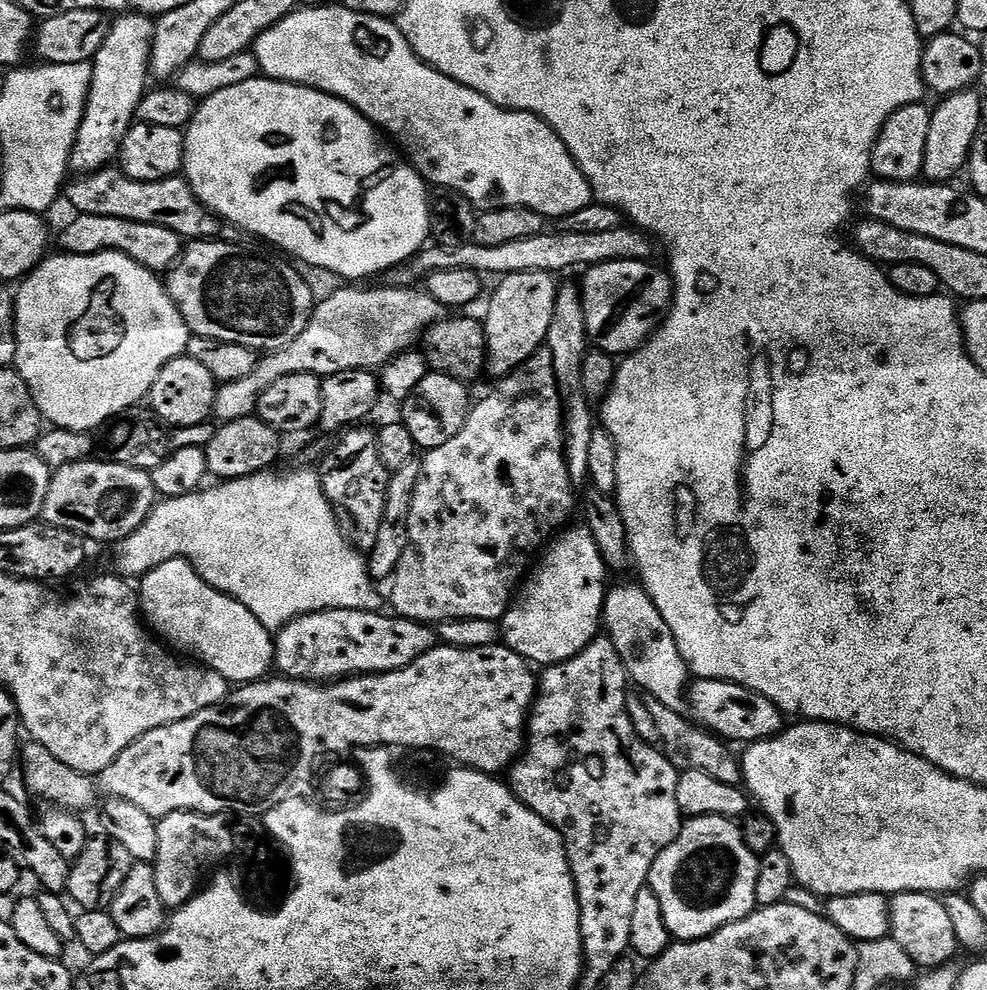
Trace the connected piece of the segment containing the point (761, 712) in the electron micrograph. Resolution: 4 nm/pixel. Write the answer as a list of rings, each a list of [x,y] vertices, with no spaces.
[[[693,679],[686,695],[688,698],[688,712],[691,719],[699,724],[701,728],[707,728],[712,735],[720,737],[725,742],[737,740],[740,746],[747,746],[756,740],[768,740],[772,736],[777,736],[786,727],[785,713],[781,712],[774,702],[770,702],[770,698],[766,698],[746,686],[735,684],[729,680]]]

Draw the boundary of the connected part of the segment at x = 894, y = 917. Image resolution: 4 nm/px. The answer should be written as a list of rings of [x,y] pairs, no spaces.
[[[898,892],[889,899],[890,937],[924,970],[940,968],[958,952],[954,925],[946,914],[944,901],[931,892]]]

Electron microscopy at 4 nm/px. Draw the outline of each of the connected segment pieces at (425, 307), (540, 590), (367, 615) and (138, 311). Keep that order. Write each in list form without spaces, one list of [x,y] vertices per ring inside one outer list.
[[[340,286],[337,292],[332,292],[324,301],[317,303],[312,309],[308,325],[290,342],[290,346],[282,346],[278,350],[261,355],[256,361],[256,369],[246,378],[238,378],[238,382],[220,384],[216,390],[212,416],[217,421],[237,420],[253,415],[256,411],[258,398],[278,378],[286,378],[290,374],[314,374],[321,378],[330,374],[342,374],[342,370],[379,370],[392,359],[402,356],[413,347],[412,344],[421,339],[432,325],[445,319],[446,309],[440,305],[427,291],[415,292],[412,286],[391,286],[392,288],[364,288],[368,286]]]
[[[565,527],[543,549],[542,555],[535,561],[534,567],[527,573],[508,613],[504,615],[503,620],[499,621],[502,642],[524,660],[536,666],[566,663],[570,658],[577,656],[591,640],[595,640],[602,628],[606,595],[606,583],[604,584],[606,565],[598,550],[598,542],[594,542],[588,527],[572,527]]]
[[[335,608],[311,612],[290,621],[274,636],[274,668],[281,677],[309,682],[335,682],[350,676],[375,676],[378,672],[393,672],[410,666],[422,654],[437,647],[438,636],[427,624],[405,620],[395,614],[379,616],[379,611],[362,608]]]
[[[99,252],[93,256],[59,255],[49,255],[41,260],[40,265],[33,272],[29,272],[23,280],[19,281],[17,288],[20,289],[15,289],[16,359],[14,367],[26,382],[32,397],[36,399],[36,405],[41,417],[49,425],[65,428],[66,430],[74,430],[75,432],[91,433],[93,431],[92,428],[98,427],[99,424],[106,423],[105,425],[107,425],[109,422],[115,421],[119,417],[116,416],[119,412],[124,412],[127,408],[134,407],[143,396],[145,399],[151,393],[160,369],[168,365],[170,361],[177,360],[179,356],[187,353],[190,333],[182,314],[176,309],[172,299],[168,297],[168,289],[162,283],[161,277],[155,272],[138,266],[138,262],[126,258],[126,254],[121,252]]]

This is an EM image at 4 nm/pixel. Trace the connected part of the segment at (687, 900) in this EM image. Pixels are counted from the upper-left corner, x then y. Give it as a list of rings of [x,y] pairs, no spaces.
[[[693,816],[685,819],[680,825],[678,838],[670,842],[658,854],[654,866],[648,872],[647,887],[658,894],[662,906],[662,918],[666,918],[669,937],[677,941],[701,940],[714,934],[730,922],[738,922],[756,911],[758,905],[754,898],[754,885],[758,882],[760,857],[756,856],[742,842],[739,827],[726,816]]]

